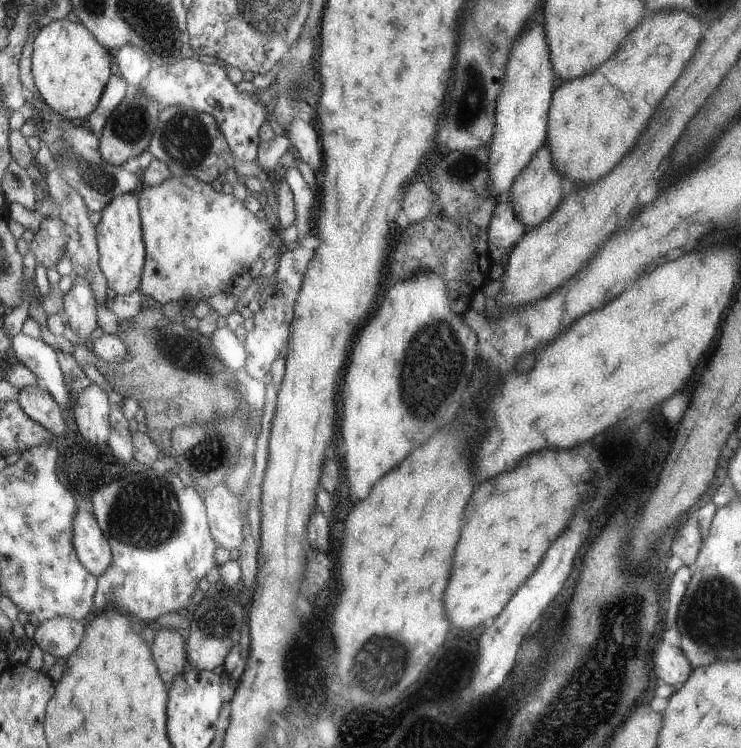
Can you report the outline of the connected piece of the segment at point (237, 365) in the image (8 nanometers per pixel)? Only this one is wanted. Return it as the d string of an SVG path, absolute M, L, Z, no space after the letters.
M227 327L218 328L210 337L221 362L235 373L243 373L248 354L245 344Z

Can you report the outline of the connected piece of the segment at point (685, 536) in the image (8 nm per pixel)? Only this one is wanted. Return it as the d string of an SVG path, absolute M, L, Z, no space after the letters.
M696 519L688 520L677 532L672 544L672 552L690 568L697 562L703 544L703 533Z

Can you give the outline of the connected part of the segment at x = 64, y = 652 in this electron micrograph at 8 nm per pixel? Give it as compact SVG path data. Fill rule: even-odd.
M67 617L49 619L36 625L32 642L56 658L68 658L86 637L83 622Z

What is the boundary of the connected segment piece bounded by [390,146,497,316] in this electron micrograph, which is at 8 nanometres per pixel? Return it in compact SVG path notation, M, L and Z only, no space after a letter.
M489 146L448 152L434 170L433 208L426 218L400 234L398 250L390 262L390 278L393 284L409 280L423 270L442 275L450 285L454 312L463 316L470 308L470 298L482 288L490 266L494 266L488 232L497 200L487 193Z

